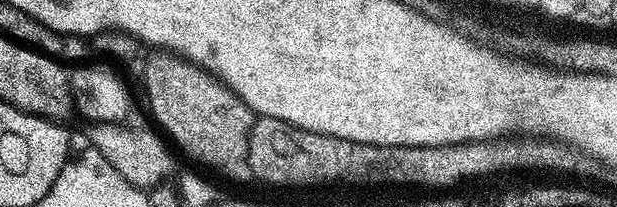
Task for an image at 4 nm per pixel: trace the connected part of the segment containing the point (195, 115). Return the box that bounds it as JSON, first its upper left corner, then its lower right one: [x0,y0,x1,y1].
[143,48,257,181]

